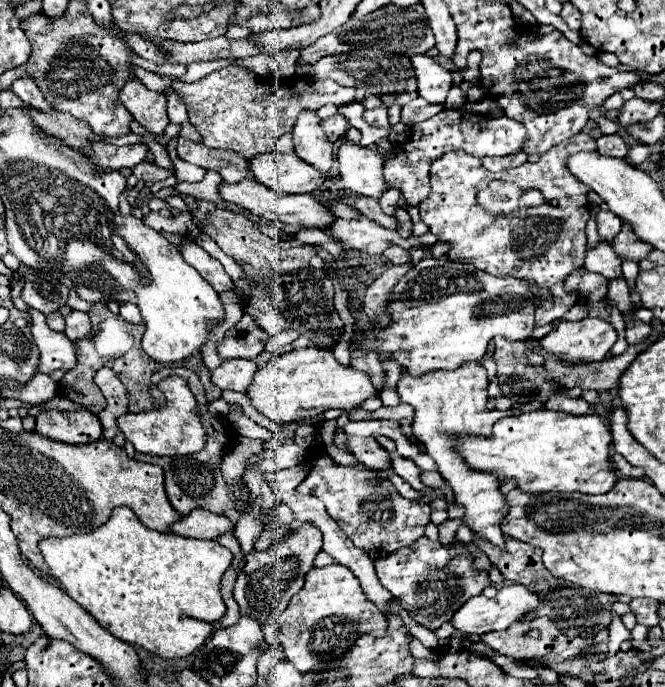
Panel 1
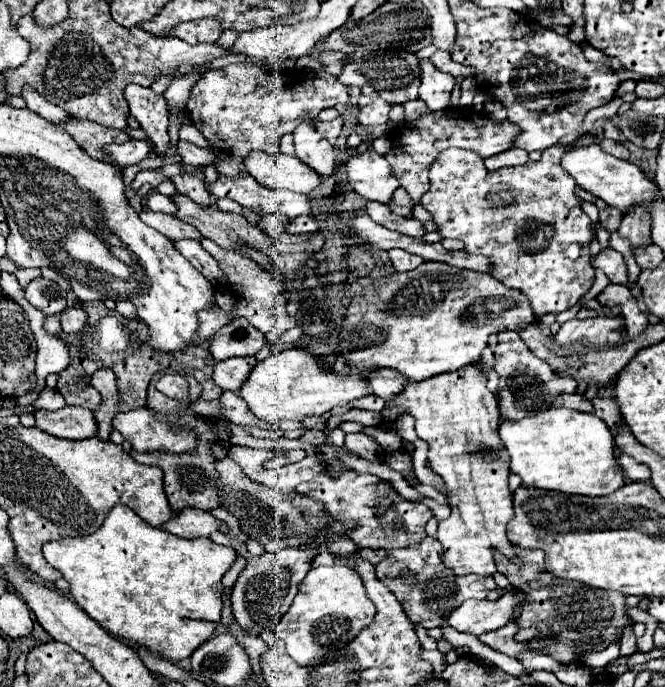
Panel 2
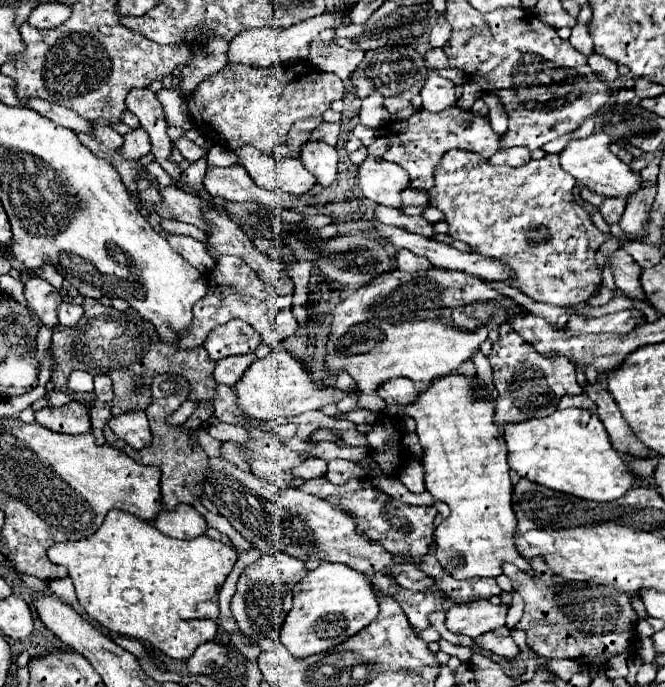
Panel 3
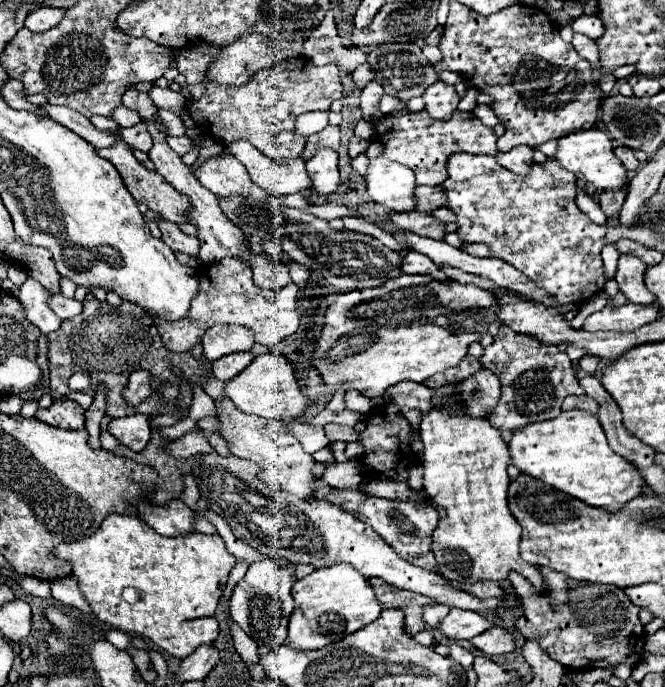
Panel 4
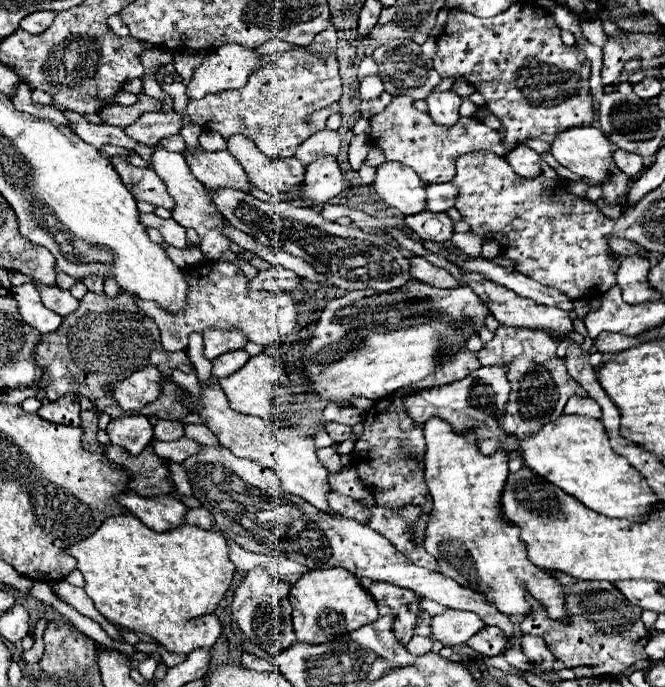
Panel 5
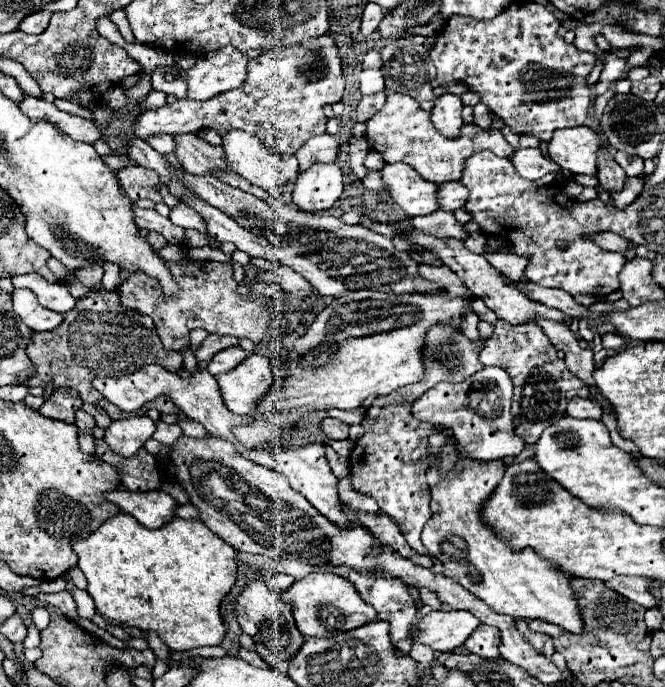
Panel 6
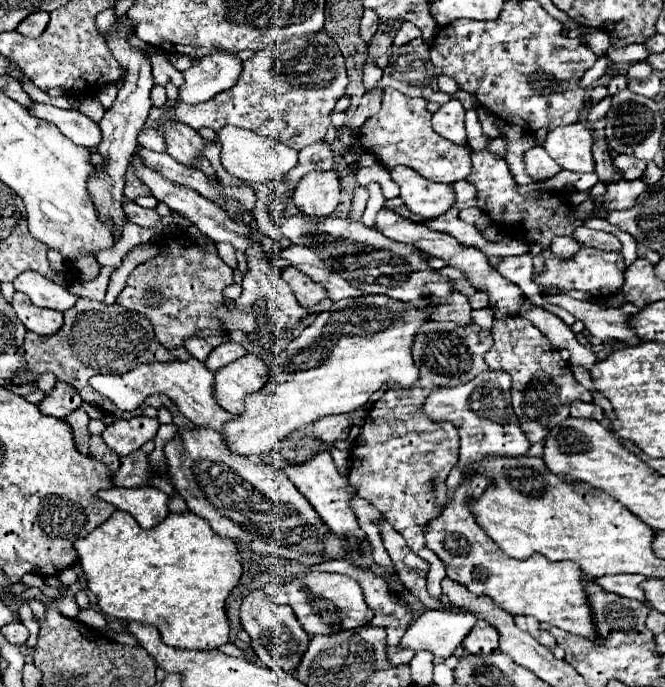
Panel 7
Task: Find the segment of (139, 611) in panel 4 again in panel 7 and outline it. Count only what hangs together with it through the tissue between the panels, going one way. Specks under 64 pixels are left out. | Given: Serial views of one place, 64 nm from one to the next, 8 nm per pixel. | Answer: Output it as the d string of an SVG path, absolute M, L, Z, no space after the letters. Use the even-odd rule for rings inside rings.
M116 512L88 538L76 540L78 562L88 576L88 588L98 596L102 614L130 622L154 624L162 640L174 648L186 650L212 650L228 642L230 622L226 616L226 598L242 576L242 558L234 540L216 536L208 522L192 512L170 512L164 522L150 530L142 530L128 512Z

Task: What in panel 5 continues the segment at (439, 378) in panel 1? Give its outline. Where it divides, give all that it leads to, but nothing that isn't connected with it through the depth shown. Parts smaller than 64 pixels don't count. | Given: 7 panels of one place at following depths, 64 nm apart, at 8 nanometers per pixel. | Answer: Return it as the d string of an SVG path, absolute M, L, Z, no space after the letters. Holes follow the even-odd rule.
M438 418L424 424L424 434L426 484L434 500L424 548L438 560L438 570L464 588L484 594L484 598L502 614L530 614L532 604L526 596L532 596L552 620L568 620L562 584L548 570L542 570L528 560L526 548L518 538L518 528L500 516L508 456L504 452L482 456L476 448L476 434L456 434L448 422Z

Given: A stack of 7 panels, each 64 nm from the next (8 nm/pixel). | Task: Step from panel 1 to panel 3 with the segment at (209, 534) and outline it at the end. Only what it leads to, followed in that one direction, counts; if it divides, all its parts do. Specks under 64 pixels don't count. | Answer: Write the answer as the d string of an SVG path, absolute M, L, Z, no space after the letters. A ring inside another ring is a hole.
M178 504L174 510L162 510L152 520L152 526L170 538L196 538L208 528L206 520L188 504Z

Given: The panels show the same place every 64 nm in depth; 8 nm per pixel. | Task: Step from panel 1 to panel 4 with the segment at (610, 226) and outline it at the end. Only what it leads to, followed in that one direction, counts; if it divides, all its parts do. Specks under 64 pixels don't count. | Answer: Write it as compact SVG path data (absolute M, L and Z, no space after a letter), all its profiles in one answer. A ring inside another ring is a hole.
M602 192L600 198L598 198L598 204L602 206L604 214L610 216L610 214L620 212L624 198L626 198L626 192Z

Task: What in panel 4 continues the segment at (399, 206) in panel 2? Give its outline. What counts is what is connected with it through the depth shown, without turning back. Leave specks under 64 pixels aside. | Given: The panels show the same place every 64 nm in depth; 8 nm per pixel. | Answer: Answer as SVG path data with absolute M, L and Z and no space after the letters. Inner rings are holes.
M418 186L416 200L418 200L416 210L430 214L444 206L444 190L440 186Z

